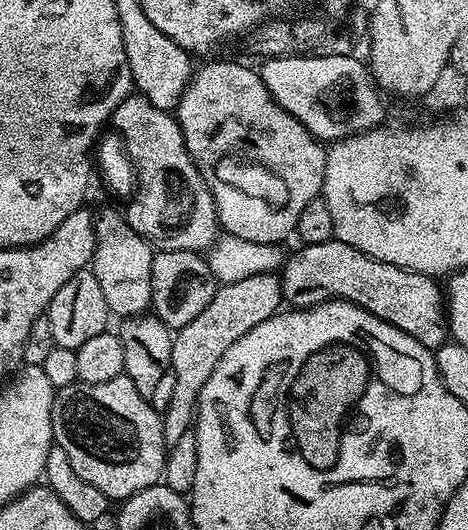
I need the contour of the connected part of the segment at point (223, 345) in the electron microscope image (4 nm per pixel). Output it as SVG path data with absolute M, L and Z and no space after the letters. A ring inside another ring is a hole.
M274 272L259 273L239 282L220 283L213 294L213 302L185 326L181 326L171 342L171 371L174 377L173 398L168 408L161 414L163 417L163 440L168 444L181 442L186 432L192 431L195 418L195 405L199 395L213 374L213 366L221 362L221 354L237 342L237 338L249 334L253 326L261 326L280 311L283 299L283 285L280 277Z

